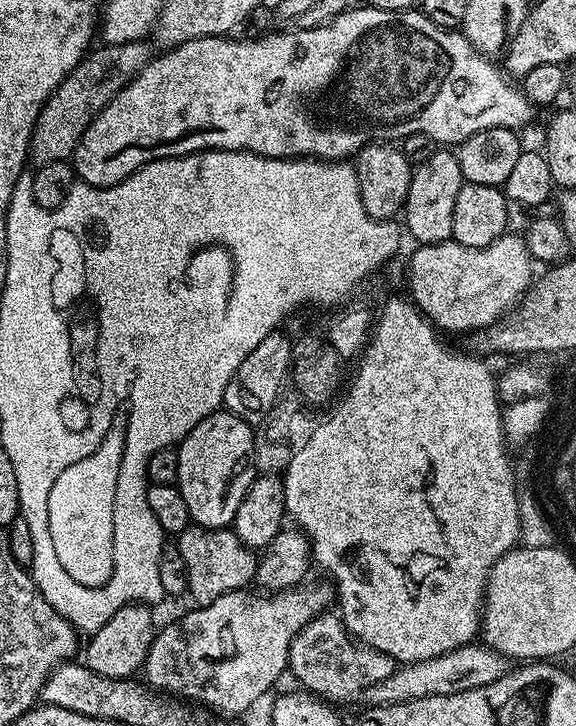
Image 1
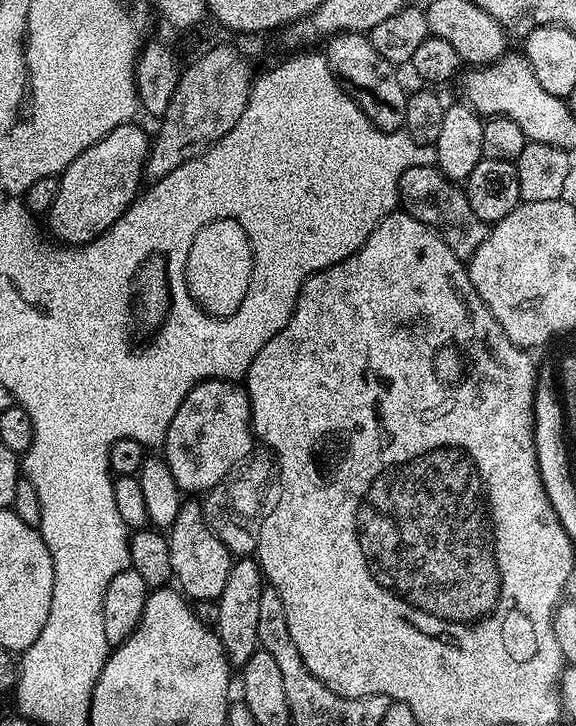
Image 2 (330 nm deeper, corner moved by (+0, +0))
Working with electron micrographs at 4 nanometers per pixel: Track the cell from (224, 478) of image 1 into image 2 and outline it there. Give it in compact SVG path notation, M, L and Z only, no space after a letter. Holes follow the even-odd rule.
M181 503L178 518L174 518L172 527L167 529L166 537L172 575L179 591L192 602L219 600L223 588L226 587L226 578L232 569L234 557L227 546L214 534L214 530L210 530L204 517L203 507L199 503Z

